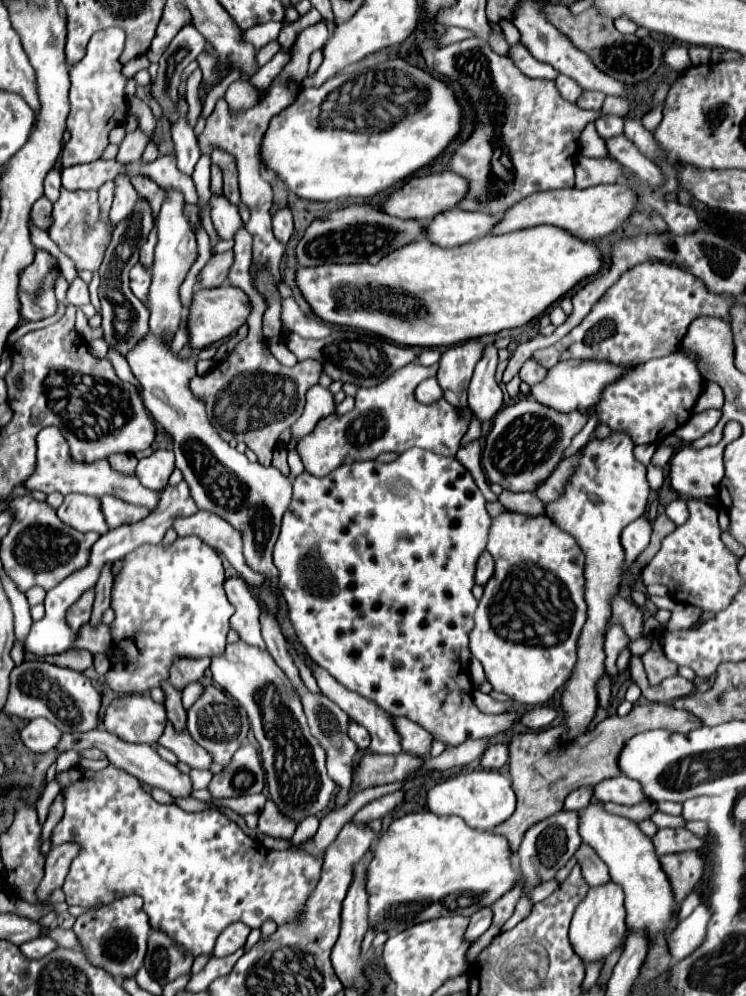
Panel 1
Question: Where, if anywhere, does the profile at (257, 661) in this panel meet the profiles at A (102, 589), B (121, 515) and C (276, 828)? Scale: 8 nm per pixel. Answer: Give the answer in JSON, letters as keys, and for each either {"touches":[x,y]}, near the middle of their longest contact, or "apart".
{"A":"apart","B":"apart","C":{"touches":[280,813]}}

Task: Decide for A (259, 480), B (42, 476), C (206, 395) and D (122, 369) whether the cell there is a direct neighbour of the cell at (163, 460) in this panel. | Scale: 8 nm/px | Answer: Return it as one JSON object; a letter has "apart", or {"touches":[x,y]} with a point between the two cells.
{"A":{"touches":[174,458]},"B":{"touches":[145,486]},"C":"apart","D":"apart"}

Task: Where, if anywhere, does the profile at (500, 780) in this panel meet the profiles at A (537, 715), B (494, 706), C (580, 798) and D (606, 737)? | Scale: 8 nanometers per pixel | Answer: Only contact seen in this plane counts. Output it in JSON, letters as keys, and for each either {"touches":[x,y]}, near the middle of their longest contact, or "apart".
{"A":"apart","B":"apart","C":"apart","D":{"touches":[515,797]}}

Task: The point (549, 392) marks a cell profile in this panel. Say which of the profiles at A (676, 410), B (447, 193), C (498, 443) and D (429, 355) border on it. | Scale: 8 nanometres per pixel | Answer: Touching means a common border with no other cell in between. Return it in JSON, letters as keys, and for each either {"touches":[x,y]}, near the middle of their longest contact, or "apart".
{"A":{"touches":[608,383]},"B":"apart","C":{"touches":[554,409]},"D":"apart"}

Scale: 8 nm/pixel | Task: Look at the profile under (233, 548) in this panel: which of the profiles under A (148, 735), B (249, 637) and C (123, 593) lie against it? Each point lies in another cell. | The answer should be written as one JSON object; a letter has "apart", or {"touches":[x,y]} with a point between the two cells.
{"A":"apart","B":{"touches":[245,581]},"C":{"touches":[203,542]}}

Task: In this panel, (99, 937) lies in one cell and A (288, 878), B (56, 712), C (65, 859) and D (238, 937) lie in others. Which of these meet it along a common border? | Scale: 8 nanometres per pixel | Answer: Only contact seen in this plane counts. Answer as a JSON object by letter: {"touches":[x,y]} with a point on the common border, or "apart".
{"A":{"touches":[142,906]},"B":"apart","C":"apart","D":"apart"}

